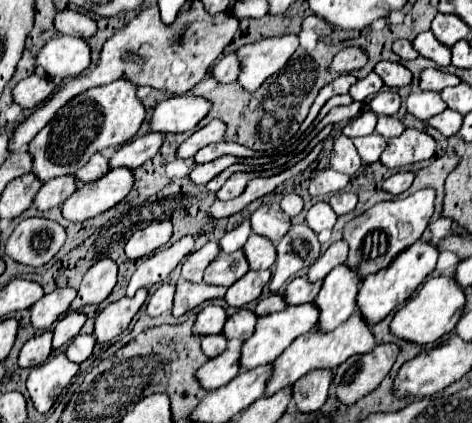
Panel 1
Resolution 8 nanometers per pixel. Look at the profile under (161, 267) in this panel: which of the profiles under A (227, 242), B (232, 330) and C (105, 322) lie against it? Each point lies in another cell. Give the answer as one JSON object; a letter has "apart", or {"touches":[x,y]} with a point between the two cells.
{"A":"apart","B":"apart","C":{"touches":[136,291]}}

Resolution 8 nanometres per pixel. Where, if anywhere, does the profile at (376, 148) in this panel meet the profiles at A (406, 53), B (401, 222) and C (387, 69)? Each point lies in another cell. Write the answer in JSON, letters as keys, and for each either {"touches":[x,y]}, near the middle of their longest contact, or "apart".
{"A":"apart","B":"apart","C":"apart"}

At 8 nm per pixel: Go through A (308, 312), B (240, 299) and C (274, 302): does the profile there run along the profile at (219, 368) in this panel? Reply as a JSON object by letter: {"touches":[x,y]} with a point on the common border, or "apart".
{"A":{"touches":[238,361]},"B":"apart","C":"apart"}

